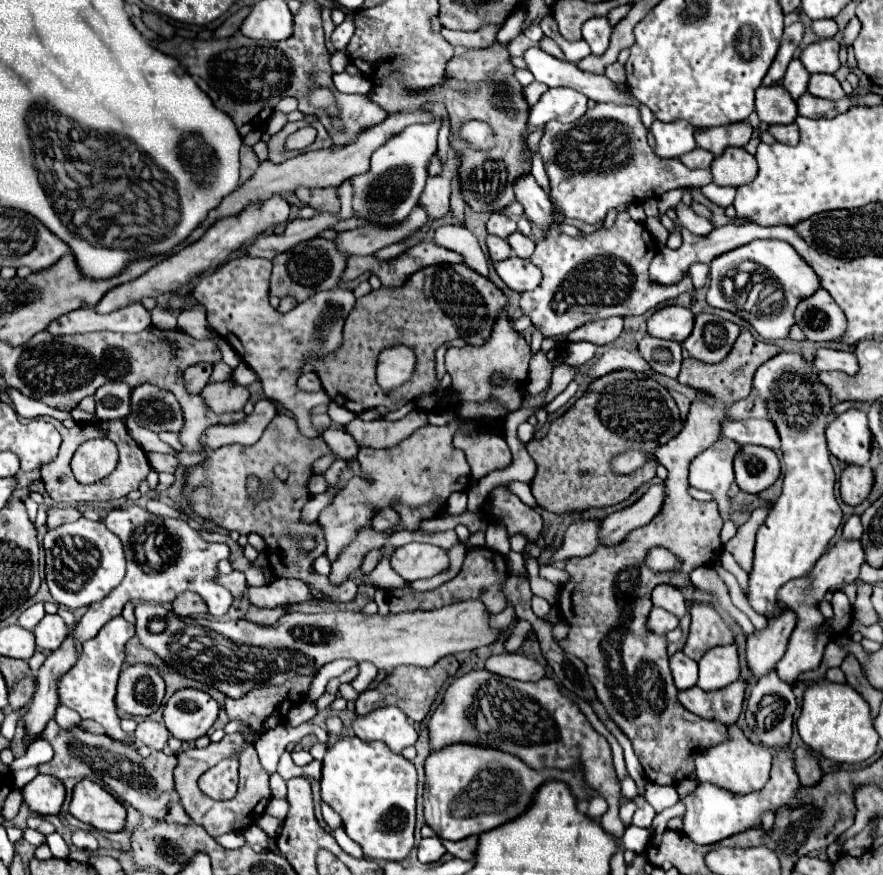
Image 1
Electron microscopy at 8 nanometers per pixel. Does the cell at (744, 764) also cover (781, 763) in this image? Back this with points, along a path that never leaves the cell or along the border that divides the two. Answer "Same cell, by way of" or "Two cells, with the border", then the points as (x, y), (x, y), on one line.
Two cells, with the border (697, 783), (711, 782), (716, 784), (717, 787), (727, 788), (736, 794), (749, 794), (750, 792), (761, 790), (768, 783), (770, 777), (772, 750)

